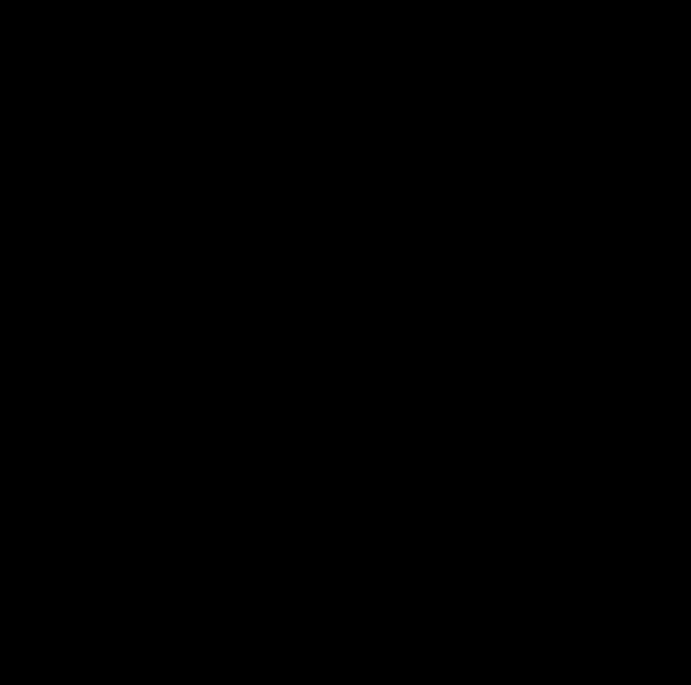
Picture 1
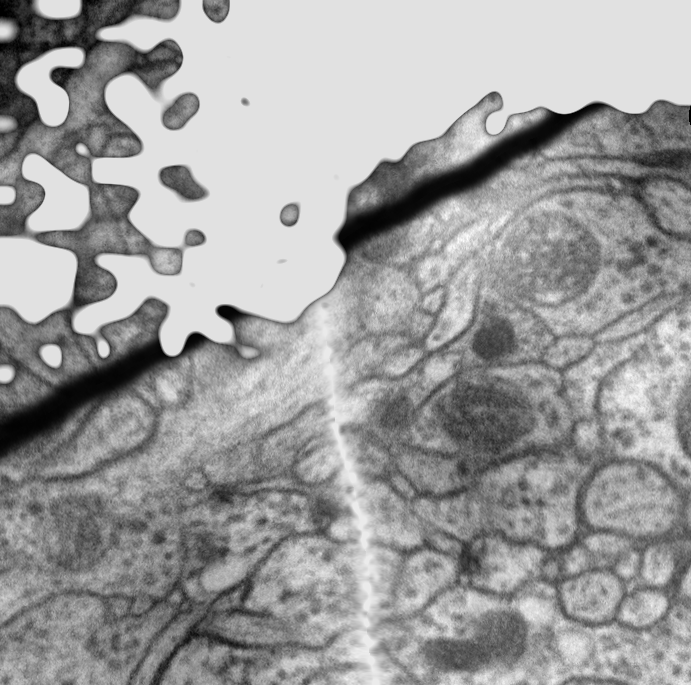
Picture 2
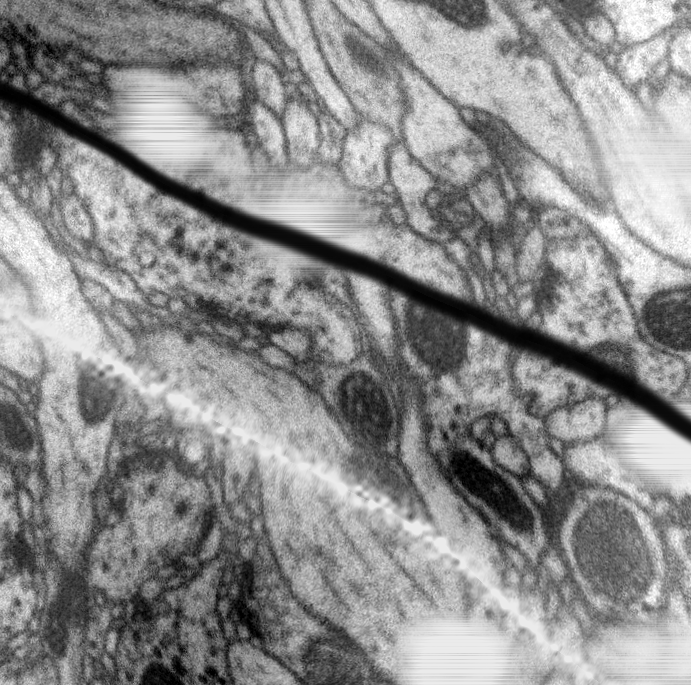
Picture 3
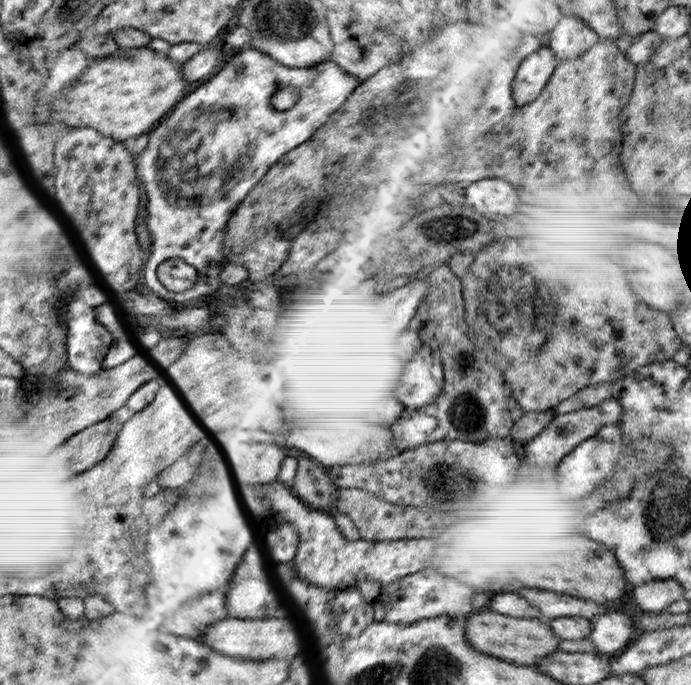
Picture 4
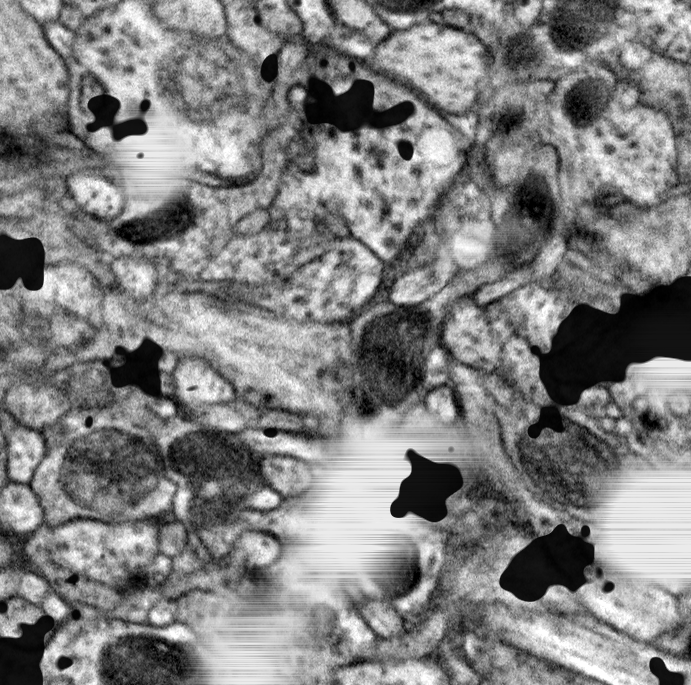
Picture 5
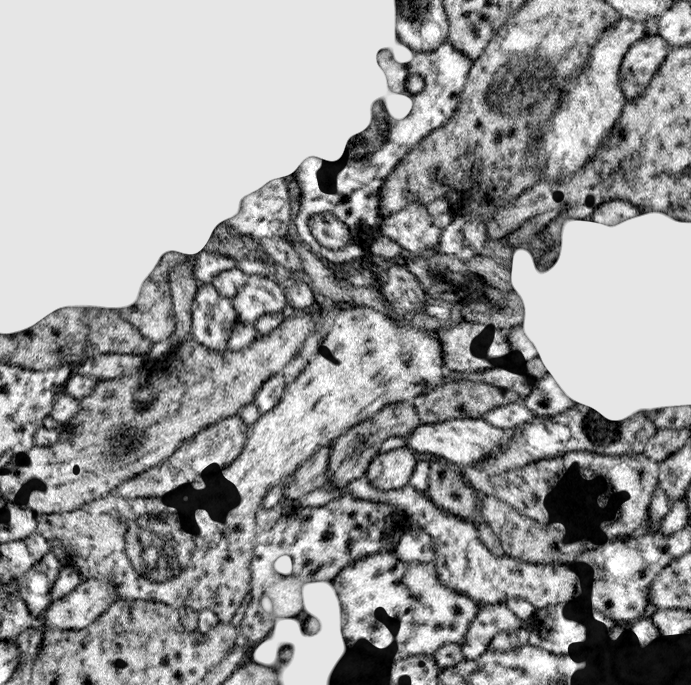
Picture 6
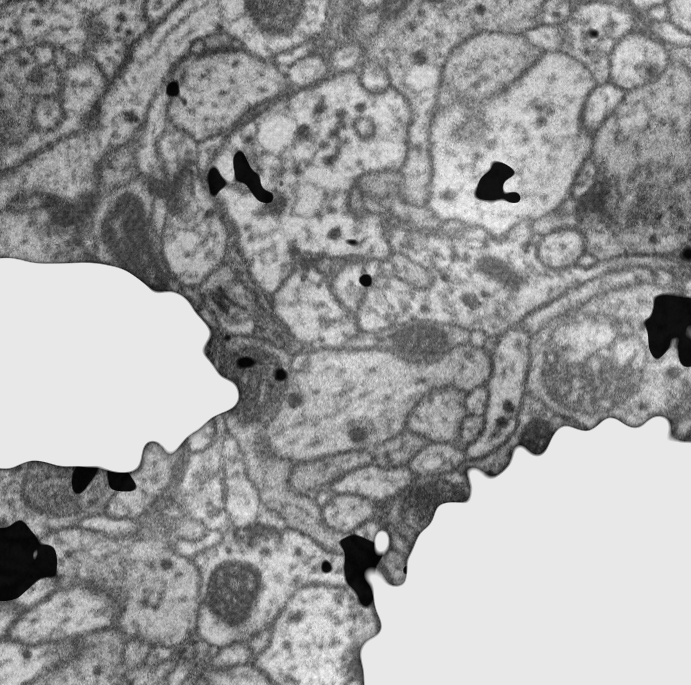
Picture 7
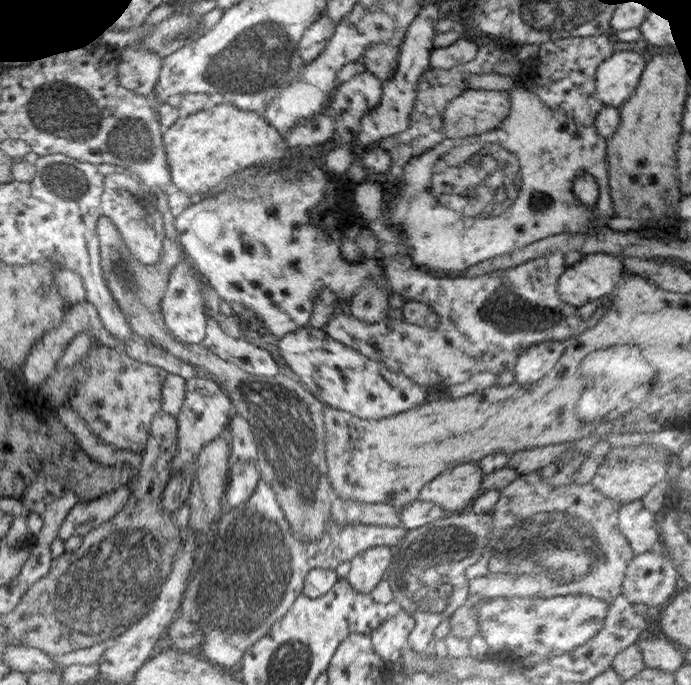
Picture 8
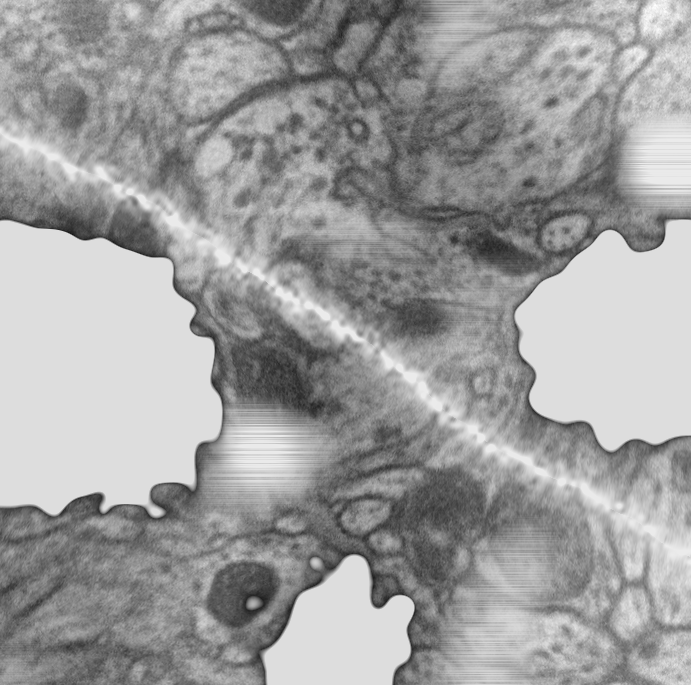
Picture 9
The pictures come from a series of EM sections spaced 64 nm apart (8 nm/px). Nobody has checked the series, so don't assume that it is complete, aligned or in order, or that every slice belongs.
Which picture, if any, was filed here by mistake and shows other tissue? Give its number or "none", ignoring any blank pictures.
3

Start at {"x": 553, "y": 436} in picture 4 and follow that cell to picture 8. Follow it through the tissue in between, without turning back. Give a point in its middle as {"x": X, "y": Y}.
{"x": 637, "y": 525}

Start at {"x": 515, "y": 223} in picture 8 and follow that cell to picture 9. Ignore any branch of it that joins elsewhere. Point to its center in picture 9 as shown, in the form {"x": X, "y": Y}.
{"x": 491, "y": 150}

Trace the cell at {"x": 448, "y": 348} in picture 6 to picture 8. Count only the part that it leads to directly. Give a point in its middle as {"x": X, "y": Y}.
{"x": 453, "y": 489}

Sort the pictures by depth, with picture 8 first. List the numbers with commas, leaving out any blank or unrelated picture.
8, 5, 9, 7, 2, 6, 4

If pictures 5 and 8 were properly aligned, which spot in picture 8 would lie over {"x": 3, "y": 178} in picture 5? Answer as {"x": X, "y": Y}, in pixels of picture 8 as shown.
{"x": 683, "y": 261}

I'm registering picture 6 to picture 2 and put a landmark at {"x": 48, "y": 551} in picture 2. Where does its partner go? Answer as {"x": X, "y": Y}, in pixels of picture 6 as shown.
{"x": 132, "y": 559}

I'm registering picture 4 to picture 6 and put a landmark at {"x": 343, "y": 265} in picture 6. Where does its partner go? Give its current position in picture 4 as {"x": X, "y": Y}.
{"x": 190, "y": 301}

